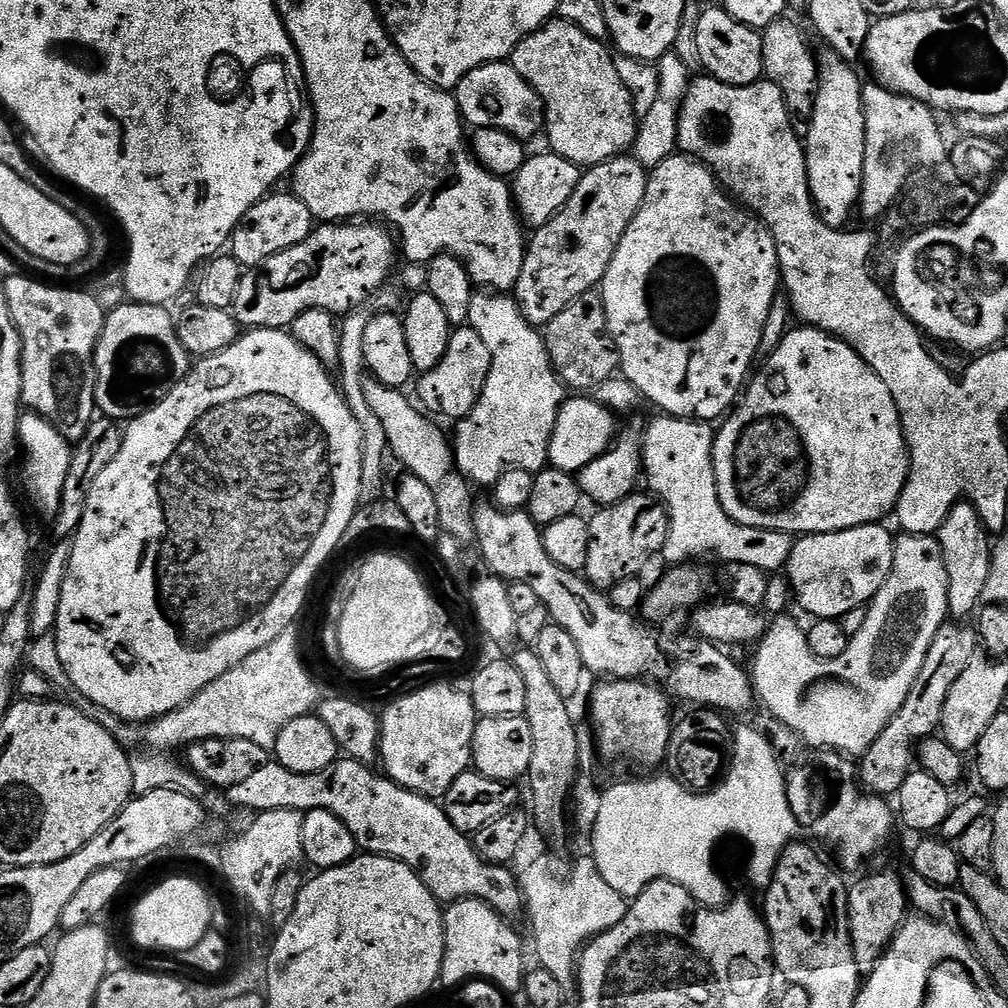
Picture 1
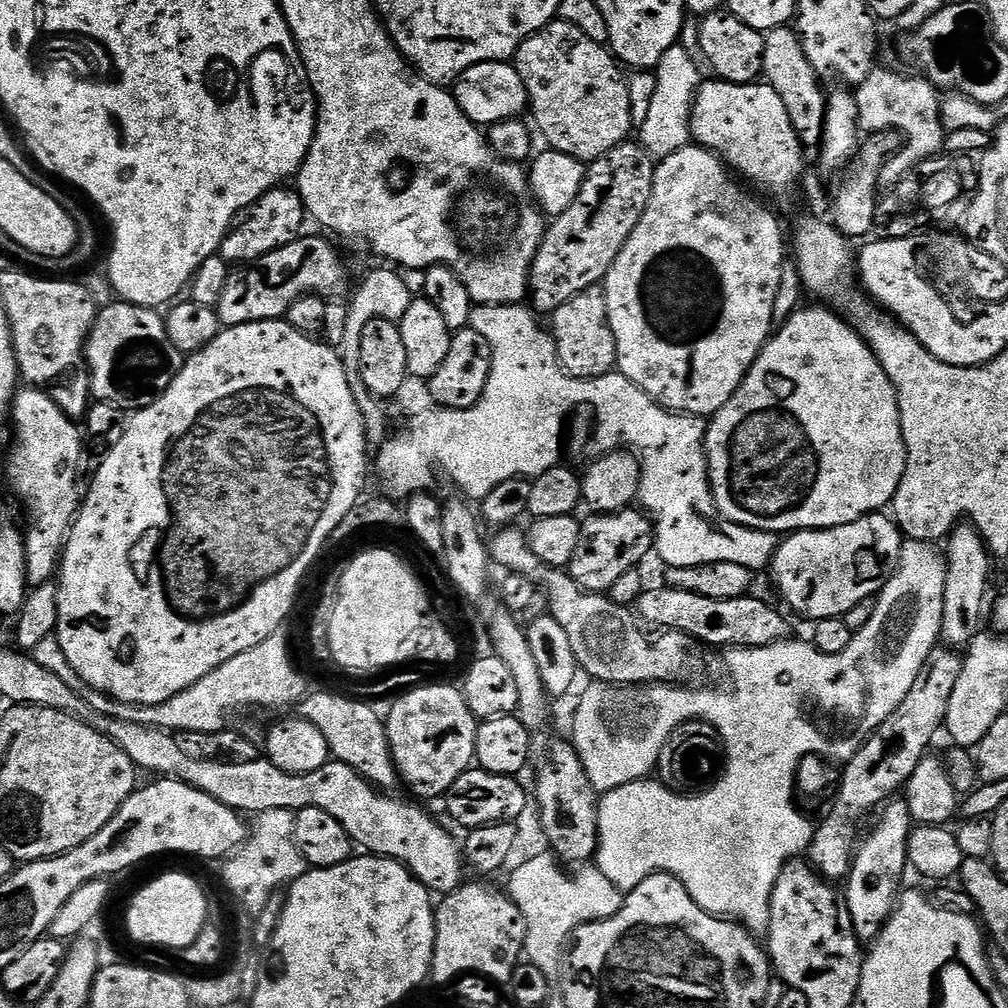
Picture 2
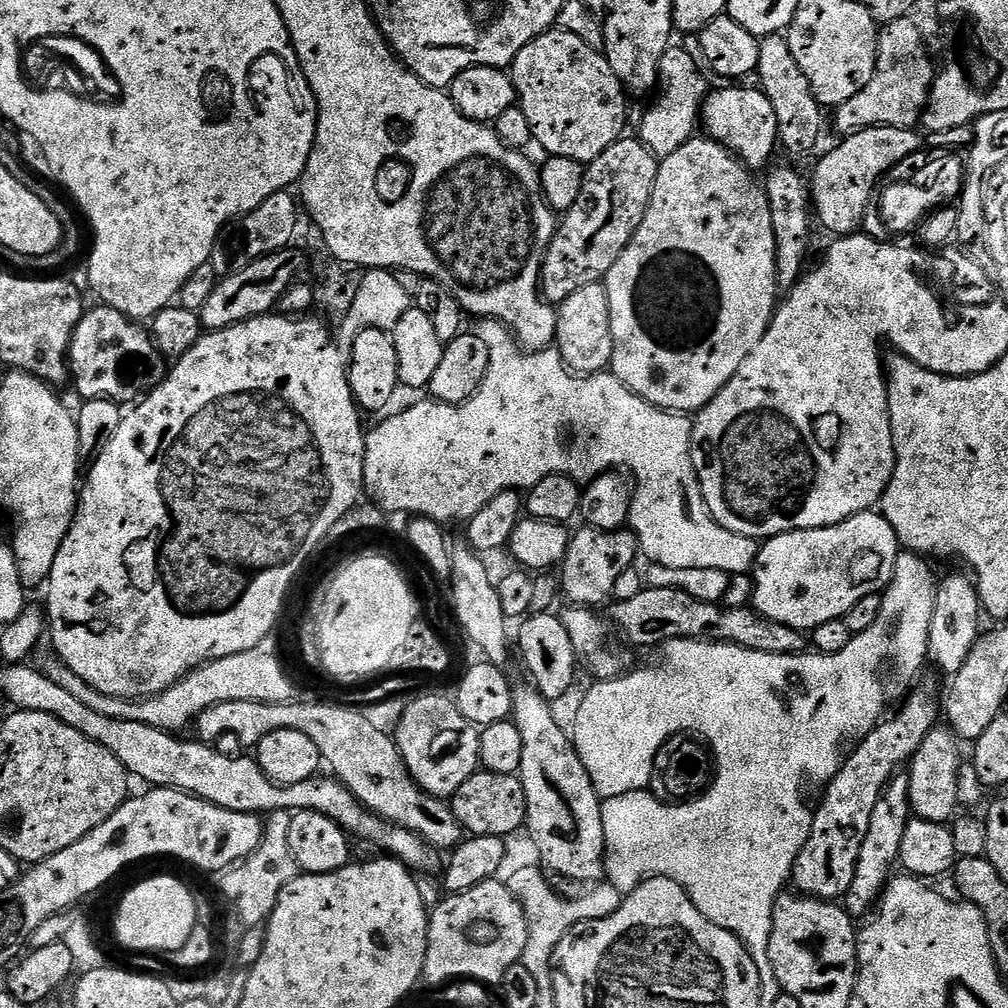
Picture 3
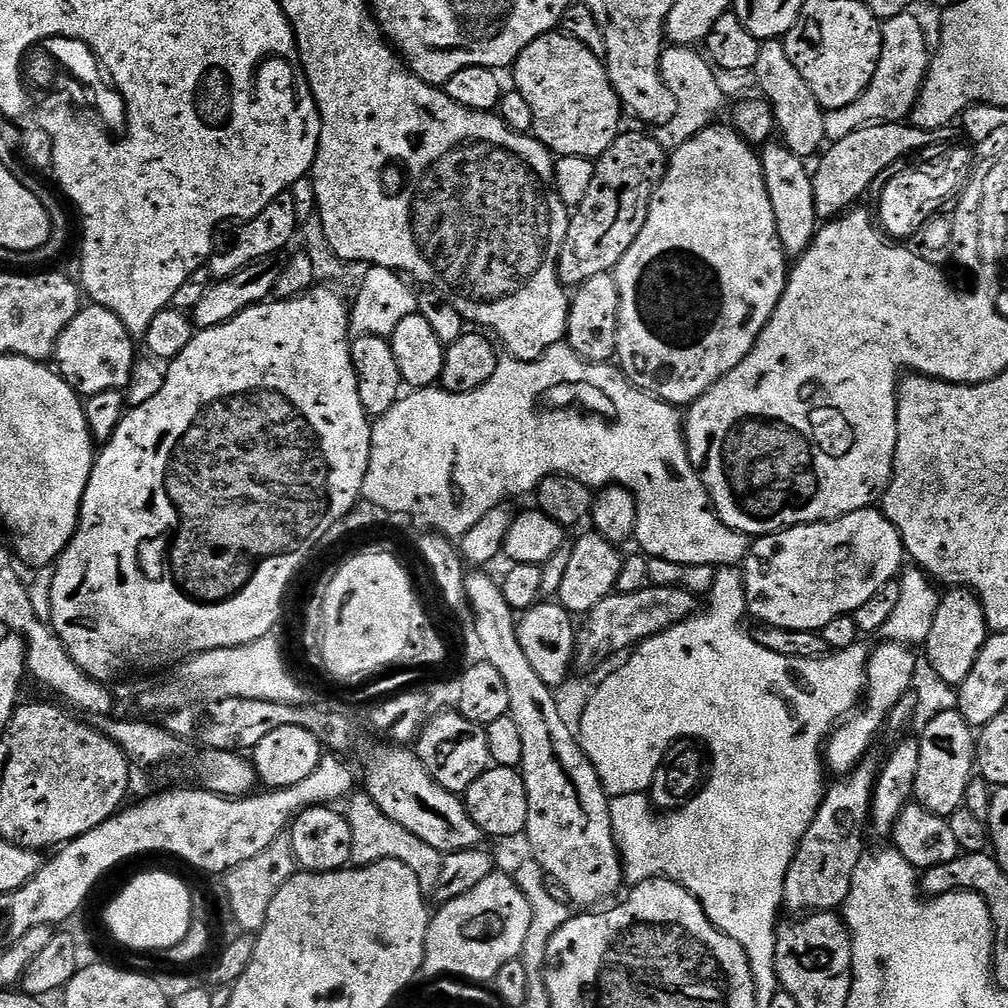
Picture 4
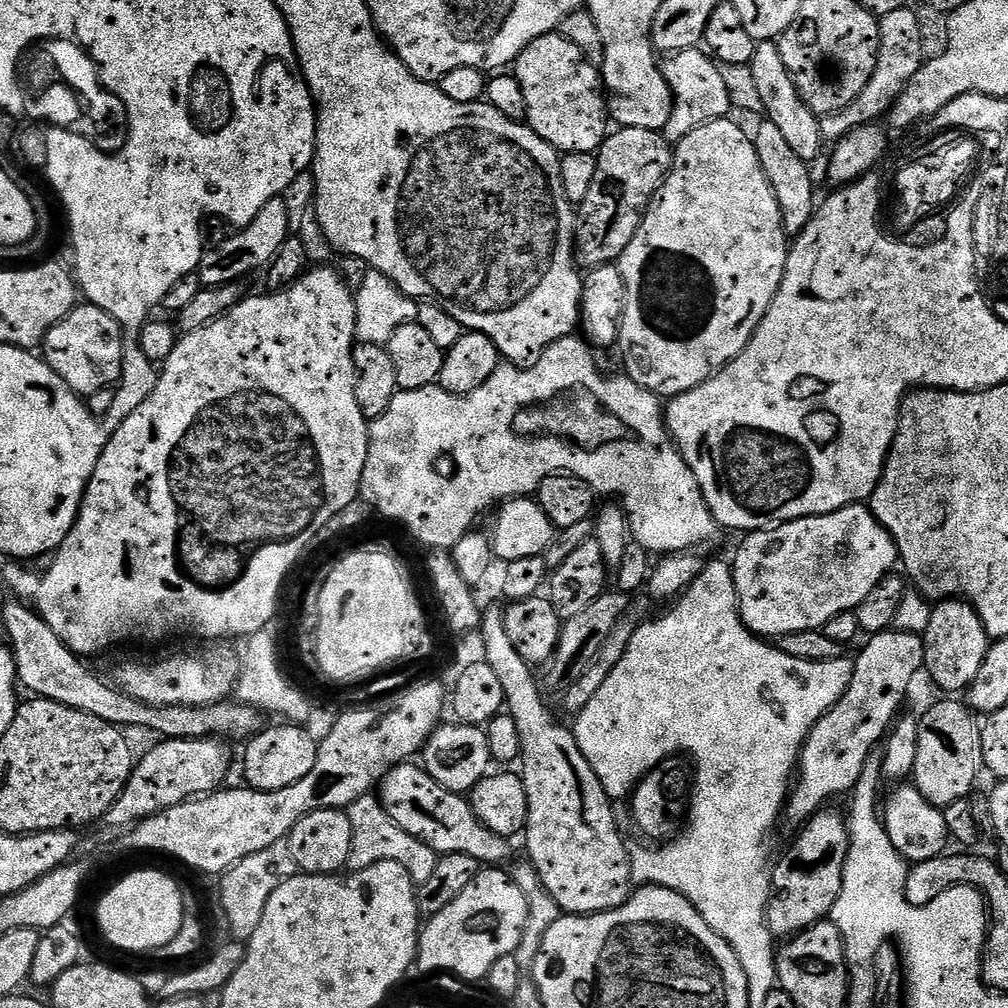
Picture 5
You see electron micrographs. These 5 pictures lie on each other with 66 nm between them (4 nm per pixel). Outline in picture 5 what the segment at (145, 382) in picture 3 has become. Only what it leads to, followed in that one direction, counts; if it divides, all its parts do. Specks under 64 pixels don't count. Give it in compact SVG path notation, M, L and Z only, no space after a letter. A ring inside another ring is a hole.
M81 303L73 308L72 313L62 322L58 322L49 330L42 345L42 359L48 367L53 368L59 376L67 382L70 390L77 397L87 398L104 387L113 386L124 374L126 359L126 336L123 336L122 326L106 310L96 307L95 304Z

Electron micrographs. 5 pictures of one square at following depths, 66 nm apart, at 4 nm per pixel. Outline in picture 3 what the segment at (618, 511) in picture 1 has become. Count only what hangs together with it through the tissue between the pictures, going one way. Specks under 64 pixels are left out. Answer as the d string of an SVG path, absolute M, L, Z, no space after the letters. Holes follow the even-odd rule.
M580 526L577 532L571 533L564 563L559 565L560 584L569 596L571 603L585 608L596 608L607 605L612 600L614 582L618 582L627 568L633 567L638 560L636 534L631 530L607 532L601 528Z

